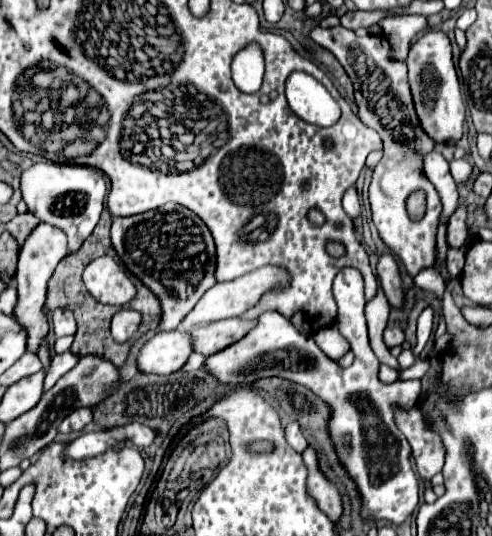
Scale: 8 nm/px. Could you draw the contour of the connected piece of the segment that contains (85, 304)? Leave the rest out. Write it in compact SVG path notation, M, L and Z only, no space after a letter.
M103 209L101 213L101 219L95 227L95 231L85 239L83 247L77 251L77 253L71 253L67 257L61 259L61 263L57 265L51 281L49 281L49 289L47 289L47 307L53 309L53 307L69 307L73 313L75 313L75 319L77 319L77 335L75 335L75 341L71 345L71 351L73 353L79 353L79 355L99 355L99 357L105 357L109 361L113 361L115 365L123 365L129 357L129 345L119 345L111 339L109 335L109 321L111 321L111 307L109 305L101 305L97 303L95 299L91 299L89 291L83 287L83 279L81 279L81 273L83 273L83 267L87 267L87 263L91 263L93 259L101 257L101 255L111 255L115 259L117 253L109 241L109 227L113 223L113 217L107 209Z

